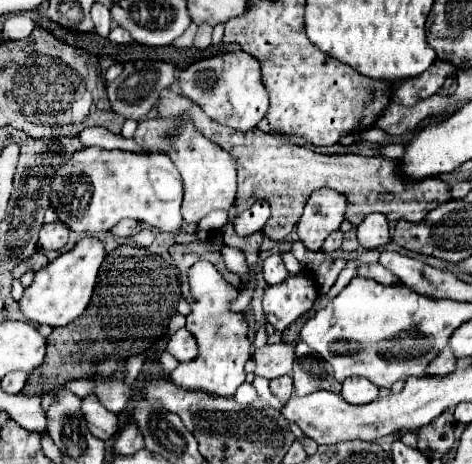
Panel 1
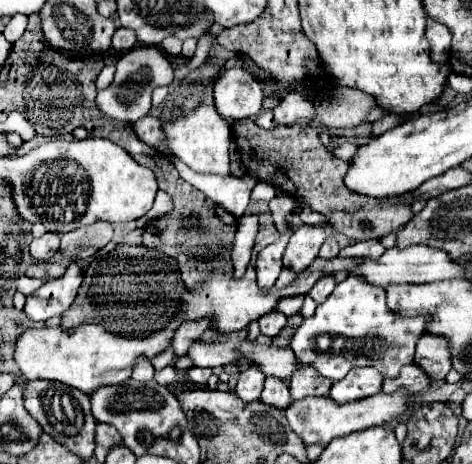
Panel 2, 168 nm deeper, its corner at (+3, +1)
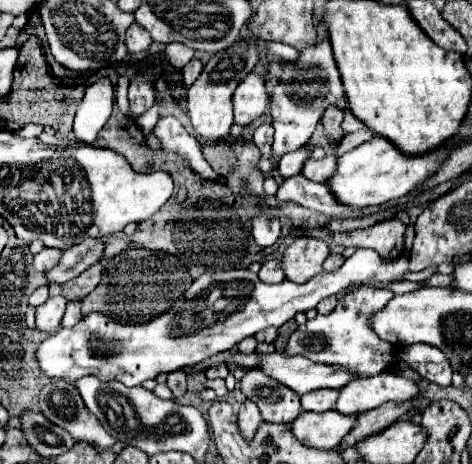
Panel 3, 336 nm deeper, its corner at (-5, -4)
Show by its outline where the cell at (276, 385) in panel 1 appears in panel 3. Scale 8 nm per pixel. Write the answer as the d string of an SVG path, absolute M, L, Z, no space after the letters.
M248 370L240 380L240 390L260 408L264 422L290 424L302 412L300 396L262 370Z

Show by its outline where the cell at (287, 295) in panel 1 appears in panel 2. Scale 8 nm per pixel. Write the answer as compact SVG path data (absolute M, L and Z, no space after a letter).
M268 313L268 315L260 317L258 323L260 323L262 335L274 337L274 335L278 335L278 333L282 331L282 327L286 325L286 315L282 315L282 313Z

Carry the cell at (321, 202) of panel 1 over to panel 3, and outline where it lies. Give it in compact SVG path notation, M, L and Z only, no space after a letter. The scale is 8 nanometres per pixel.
M304 236L294 240L284 256L282 256L282 268L286 274L286 280L294 284L306 284L310 278L322 272L322 264L328 258L328 244L320 238Z

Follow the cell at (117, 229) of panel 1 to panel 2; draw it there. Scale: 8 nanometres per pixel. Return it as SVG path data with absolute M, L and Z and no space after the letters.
M94 223L88 227L78 227L62 235L60 251L64 253L64 257L72 261L84 259L96 255L96 251L100 251L112 239L112 235L114 235L112 223Z

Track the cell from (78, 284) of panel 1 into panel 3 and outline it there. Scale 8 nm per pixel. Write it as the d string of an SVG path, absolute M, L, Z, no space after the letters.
M60 296L48 298L42 306L36 308L36 328L44 332L56 332L60 328L60 320L64 316L66 300Z

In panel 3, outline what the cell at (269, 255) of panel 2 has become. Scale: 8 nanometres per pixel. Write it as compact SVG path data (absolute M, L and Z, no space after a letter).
M268 260L262 264L260 272L258 272L258 278L262 282L268 282L268 284L278 284L278 282L284 282L284 272L282 272L282 262L280 260Z

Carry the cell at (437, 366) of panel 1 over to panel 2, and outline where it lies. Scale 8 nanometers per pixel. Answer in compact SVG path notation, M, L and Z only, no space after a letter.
M412 363L412 365L406 365L402 369L400 377L384 379L382 391L384 393L394 393L394 389L404 387L404 389L412 389L412 393L422 393L422 391L426 391L430 387L430 383L432 383L432 379L428 377L428 373L420 365Z

